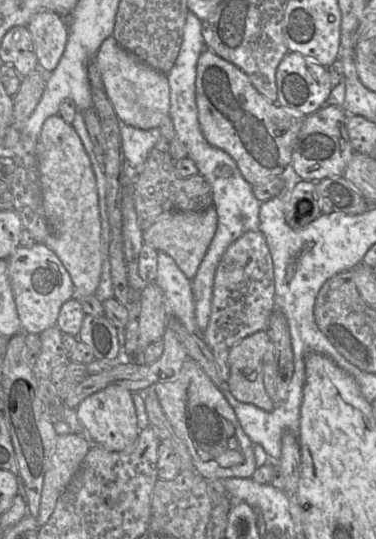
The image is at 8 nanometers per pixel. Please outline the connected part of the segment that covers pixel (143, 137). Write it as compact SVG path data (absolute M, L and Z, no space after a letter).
M120 124L122 155L125 162L133 169L144 165L149 152L161 138L159 128L138 129Z

